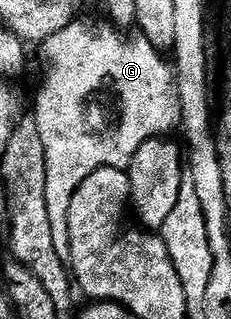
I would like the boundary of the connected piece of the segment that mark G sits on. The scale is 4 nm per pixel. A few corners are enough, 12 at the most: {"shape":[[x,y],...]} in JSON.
{"shape":[[142,35],[43,41],[34,116],[46,211],[181,124],[176,71]]}

